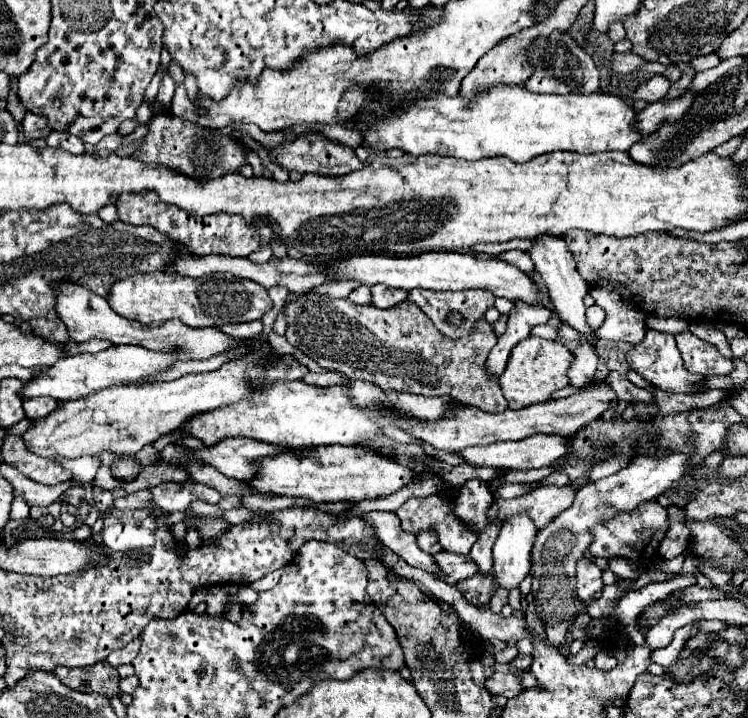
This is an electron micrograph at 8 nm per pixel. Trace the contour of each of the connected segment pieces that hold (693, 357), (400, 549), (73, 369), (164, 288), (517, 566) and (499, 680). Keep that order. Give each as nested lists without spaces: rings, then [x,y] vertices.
[[[678,333],[675,341],[688,371],[700,375],[728,375],[732,371],[732,361],[722,357],[712,343],[698,339],[694,333]]]
[[[372,511],[368,513],[368,519],[372,519],[372,525],[376,527],[376,535],[380,535],[380,541],[384,547],[392,549],[400,559],[404,559],[410,567],[418,567],[430,575],[440,575],[440,569],[430,553],[424,553],[416,545],[416,537],[400,531],[400,521],[390,511]]]
[[[116,345],[100,353],[84,353],[74,357],[64,357],[56,361],[46,371],[38,371],[32,379],[28,379],[20,391],[22,399],[32,399],[40,395],[54,397],[58,401],[78,399],[80,395],[96,393],[104,387],[112,385],[124,385],[124,383],[136,383],[144,377],[150,377],[158,371],[168,369],[176,361],[176,353],[160,353],[160,351],[148,351],[144,347],[132,347],[132,345]]]
[[[166,271],[138,273],[130,279],[116,281],[108,293],[108,305],[122,317],[140,323],[162,323],[180,319],[190,327],[212,327],[220,323],[244,323],[262,319],[272,309],[272,299],[266,289],[250,279],[236,279],[232,275],[208,275],[202,279],[170,275]]]
[[[528,513],[508,515],[494,543],[494,577],[504,589],[520,585],[530,569],[530,549],[538,527]]]
[[[496,673],[492,679],[486,681],[486,689],[496,697],[496,695],[504,695],[508,699],[520,695],[524,691],[522,681],[518,675],[504,675],[504,673]]]

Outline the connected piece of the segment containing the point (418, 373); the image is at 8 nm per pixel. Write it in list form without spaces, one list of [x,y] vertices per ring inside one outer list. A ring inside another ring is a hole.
[[[318,293],[288,301],[284,317],[288,323],[286,339],[292,347],[312,357],[320,367],[340,371],[352,381],[366,381],[384,391],[452,397],[484,411],[508,409],[498,379],[488,379],[484,371],[486,357],[498,339],[486,319],[478,319],[466,337],[444,339],[428,315],[414,303],[404,301],[390,309],[378,309]]]

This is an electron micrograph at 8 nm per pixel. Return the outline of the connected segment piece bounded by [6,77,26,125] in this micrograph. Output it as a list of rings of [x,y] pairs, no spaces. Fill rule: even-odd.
[[[12,77],[12,93],[10,93],[10,97],[8,97],[8,113],[16,119],[16,123],[20,125],[22,123],[22,119],[24,119],[24,115],[26,115],[26,111],[24,111],[24,107],[20,107],[20,101],[16,99],[16,83],[18,83],[18,79],[16,77]]]

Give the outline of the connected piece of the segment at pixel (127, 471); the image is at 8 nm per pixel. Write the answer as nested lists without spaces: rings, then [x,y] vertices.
[[[116,455],[110,469],[112,469],[112,477],[124,483],[134,481],[142,473],[142,465],[136,459],[136,455]]]

